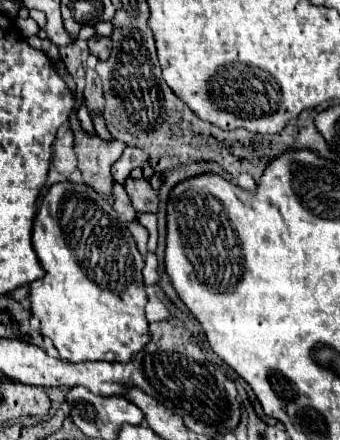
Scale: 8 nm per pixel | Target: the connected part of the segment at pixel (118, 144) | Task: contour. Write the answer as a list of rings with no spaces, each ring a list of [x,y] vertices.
[[[76,111],[70,113],[68,125],[74,133],[74,153],[78,157],[78,169],[86,185],[106,199],[112,199],[112,173],[110,167],[122,155],[122,141],[104,141],[100,135],[90,135],[82,129]]]

